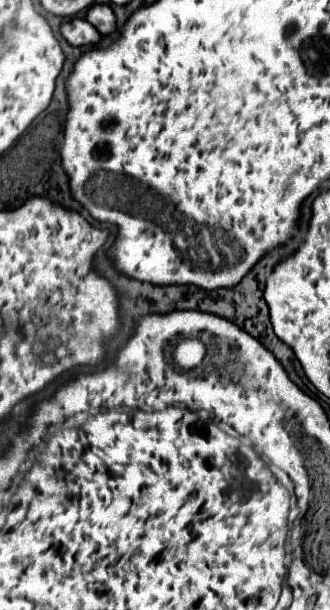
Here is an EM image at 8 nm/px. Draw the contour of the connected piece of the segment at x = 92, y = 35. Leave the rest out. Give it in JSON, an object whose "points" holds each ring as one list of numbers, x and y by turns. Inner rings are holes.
{"points":[[73,19,69,23,63,23,61,27,61,35,75,47,83,47,83,45,97,45,101,41,99,31,95,31,95,27,91,23,87,23,85,19]]}

